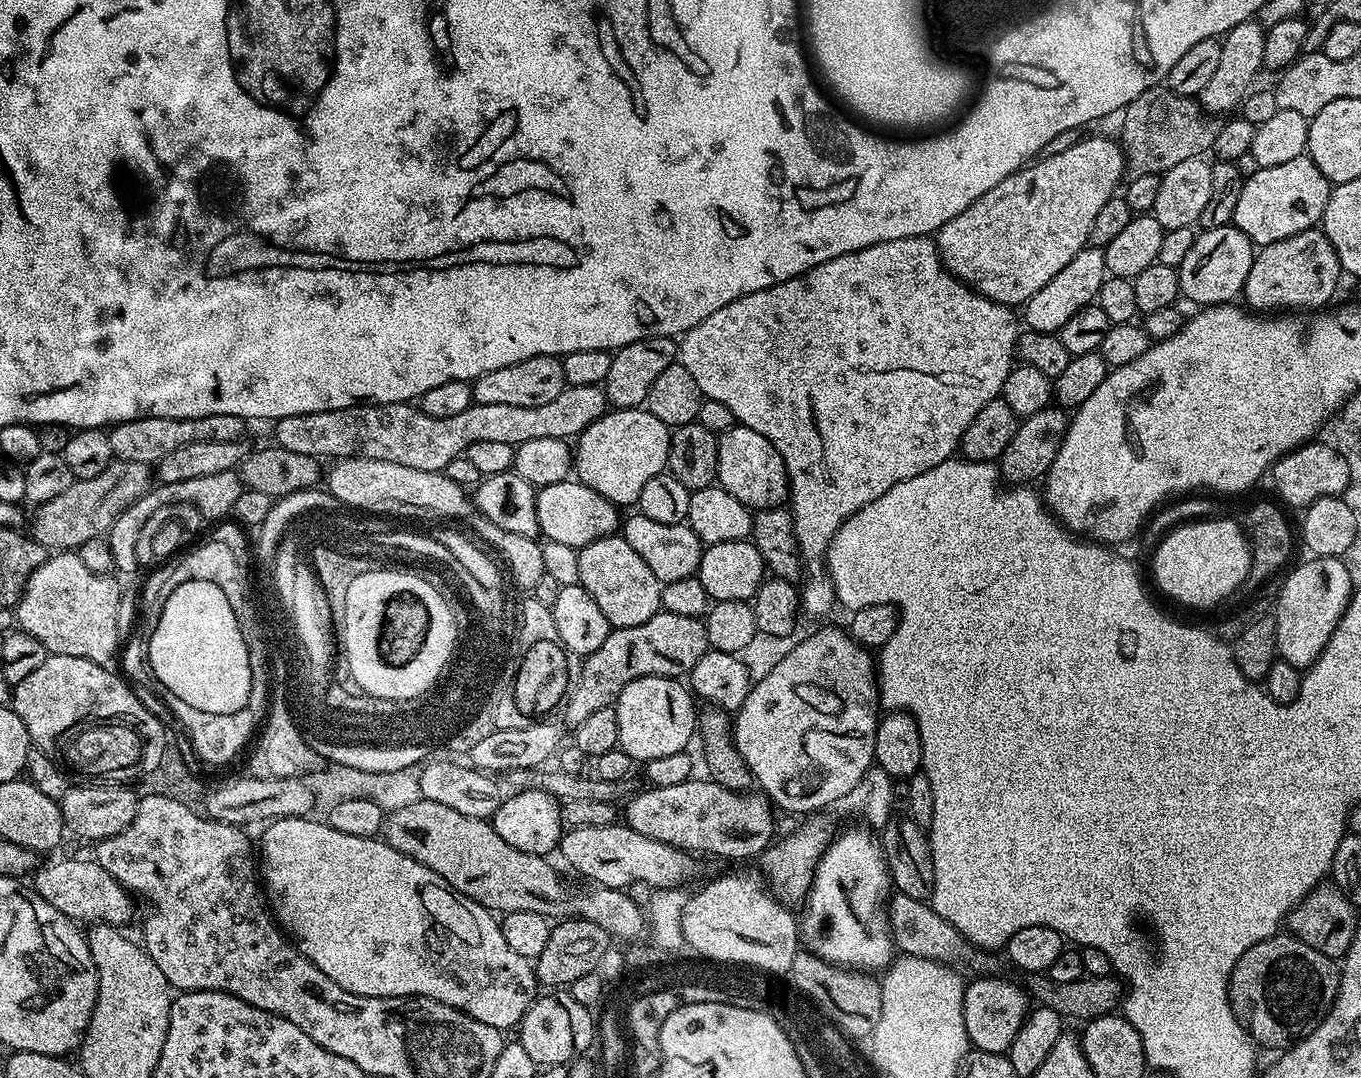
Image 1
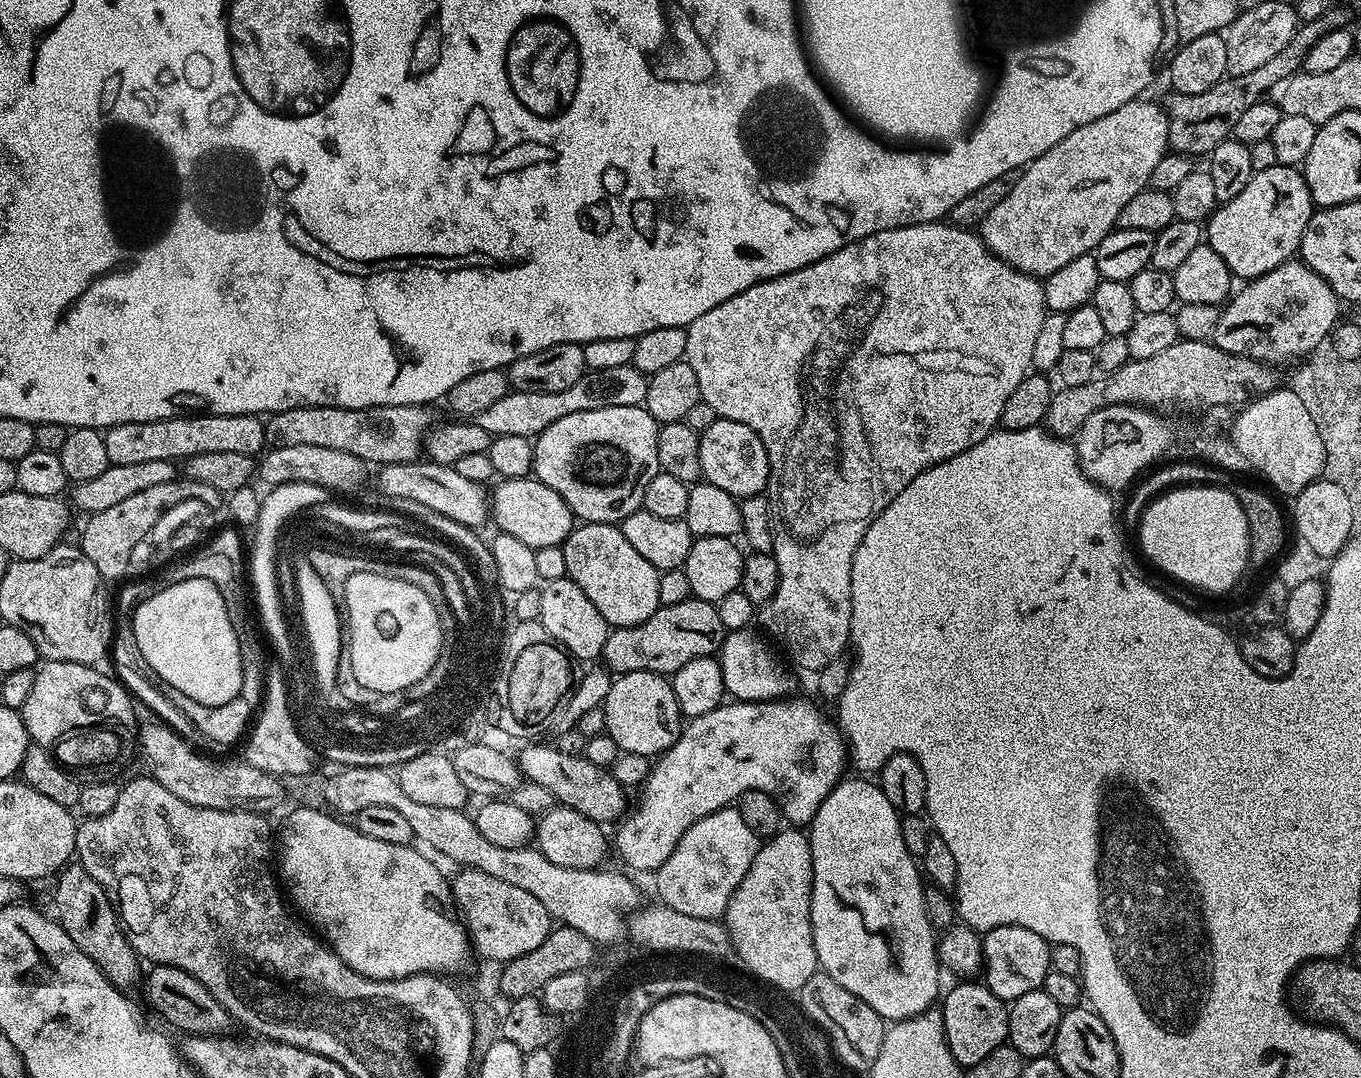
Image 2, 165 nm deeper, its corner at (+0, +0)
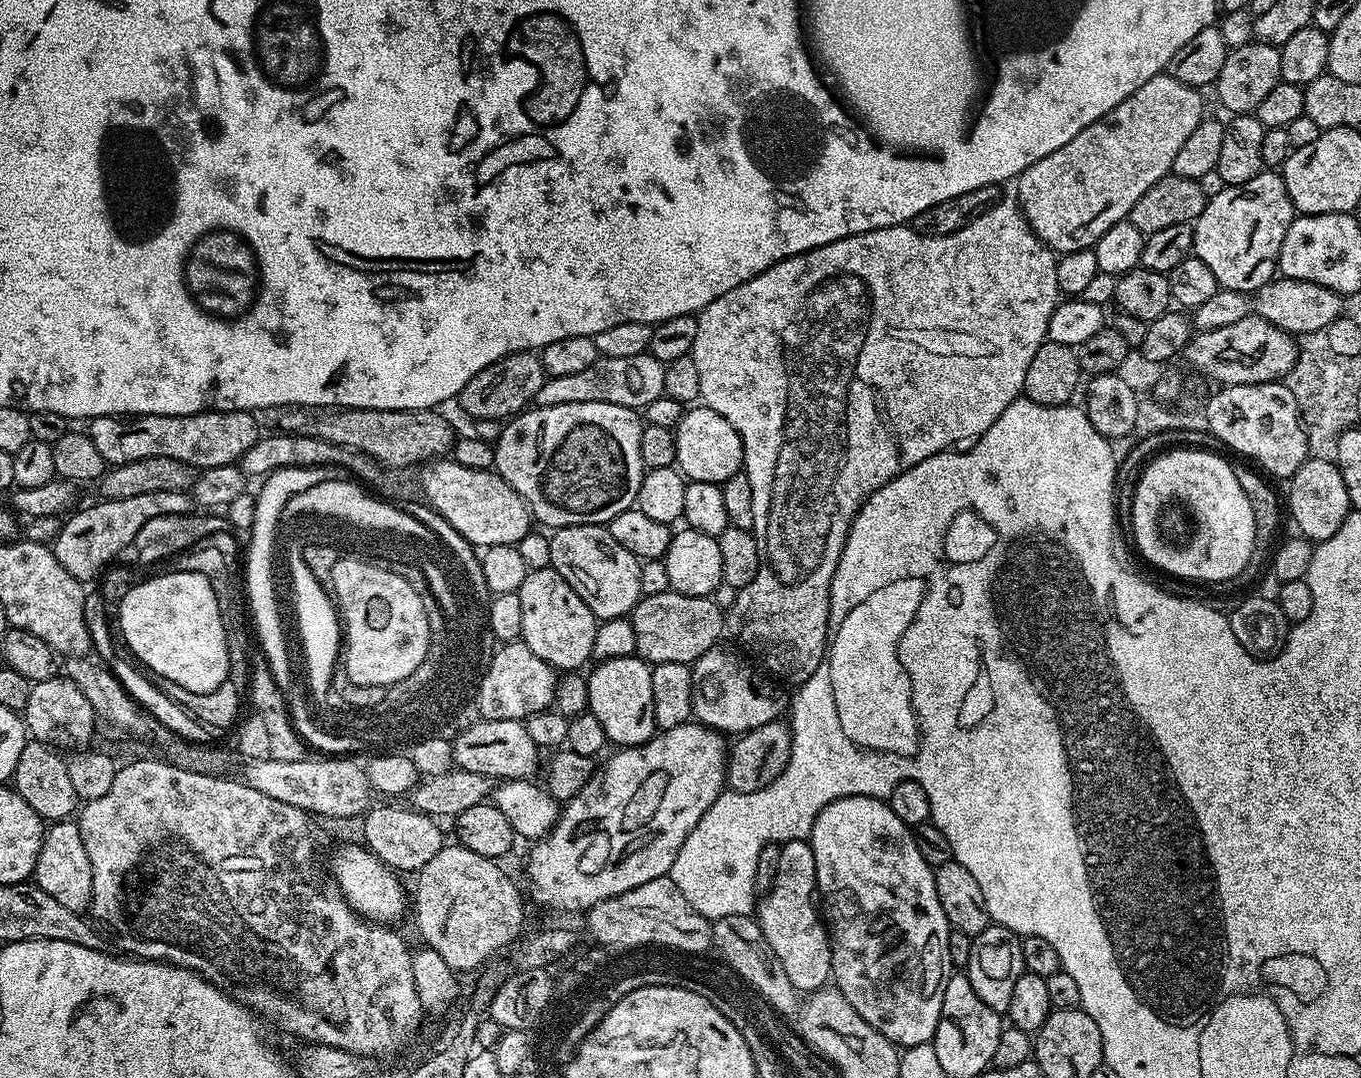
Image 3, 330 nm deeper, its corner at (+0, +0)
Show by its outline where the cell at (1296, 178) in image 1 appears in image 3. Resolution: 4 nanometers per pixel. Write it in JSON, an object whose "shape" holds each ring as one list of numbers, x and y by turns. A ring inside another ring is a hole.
{"shape":[[1261,170,1250,182,1227,185,1220,194,1206,200,1202,214,1192,224,1192,251,1214,273,1221,289,1255,294,1277,275,1282,238,1298,213,1286,194,1283,175]]}

